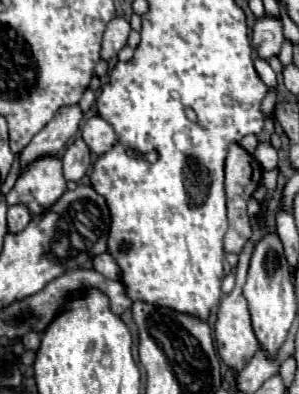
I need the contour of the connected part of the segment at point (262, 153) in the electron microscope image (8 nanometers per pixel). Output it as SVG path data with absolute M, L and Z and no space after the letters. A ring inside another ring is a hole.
M261 142L253 156L263 166L263 170L275 170L277 168L277 150L269 142Z

